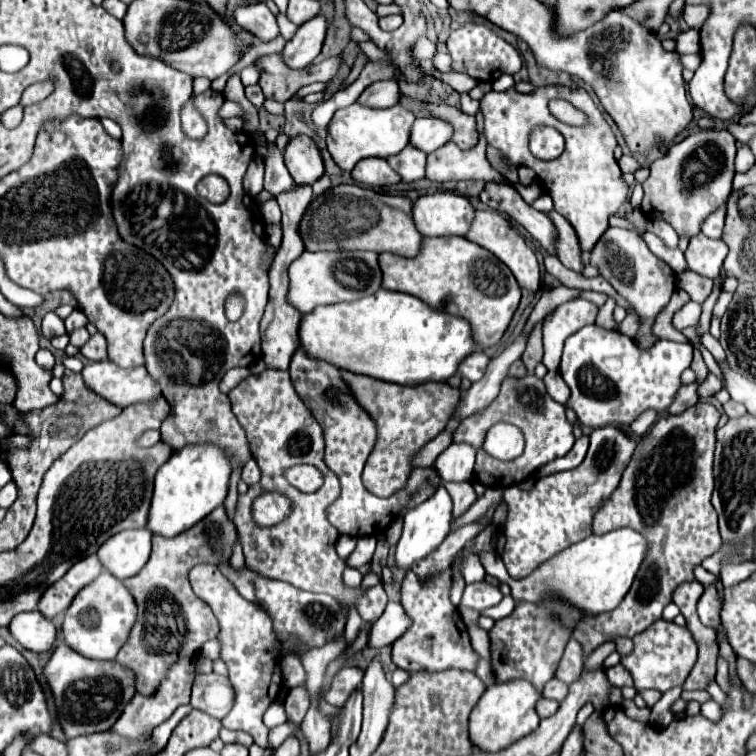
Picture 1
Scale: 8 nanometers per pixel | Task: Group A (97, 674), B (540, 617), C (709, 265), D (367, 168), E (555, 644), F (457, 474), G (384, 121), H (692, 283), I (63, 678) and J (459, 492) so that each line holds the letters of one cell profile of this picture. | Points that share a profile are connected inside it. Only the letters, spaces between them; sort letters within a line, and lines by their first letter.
A I
B E
C
D
F
G
H
J

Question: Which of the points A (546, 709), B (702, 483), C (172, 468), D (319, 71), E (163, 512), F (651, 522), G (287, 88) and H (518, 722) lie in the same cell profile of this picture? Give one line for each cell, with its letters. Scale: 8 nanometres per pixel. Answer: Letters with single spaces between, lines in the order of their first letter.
A
B F
C E
D G
H

